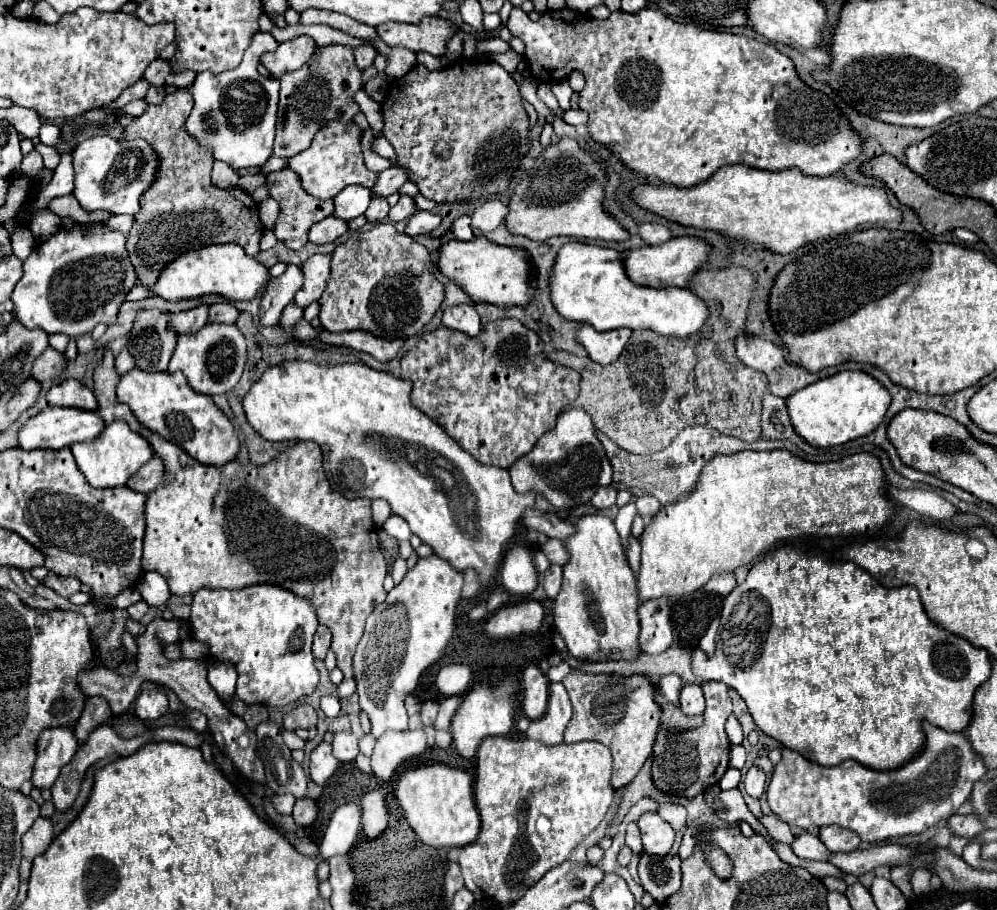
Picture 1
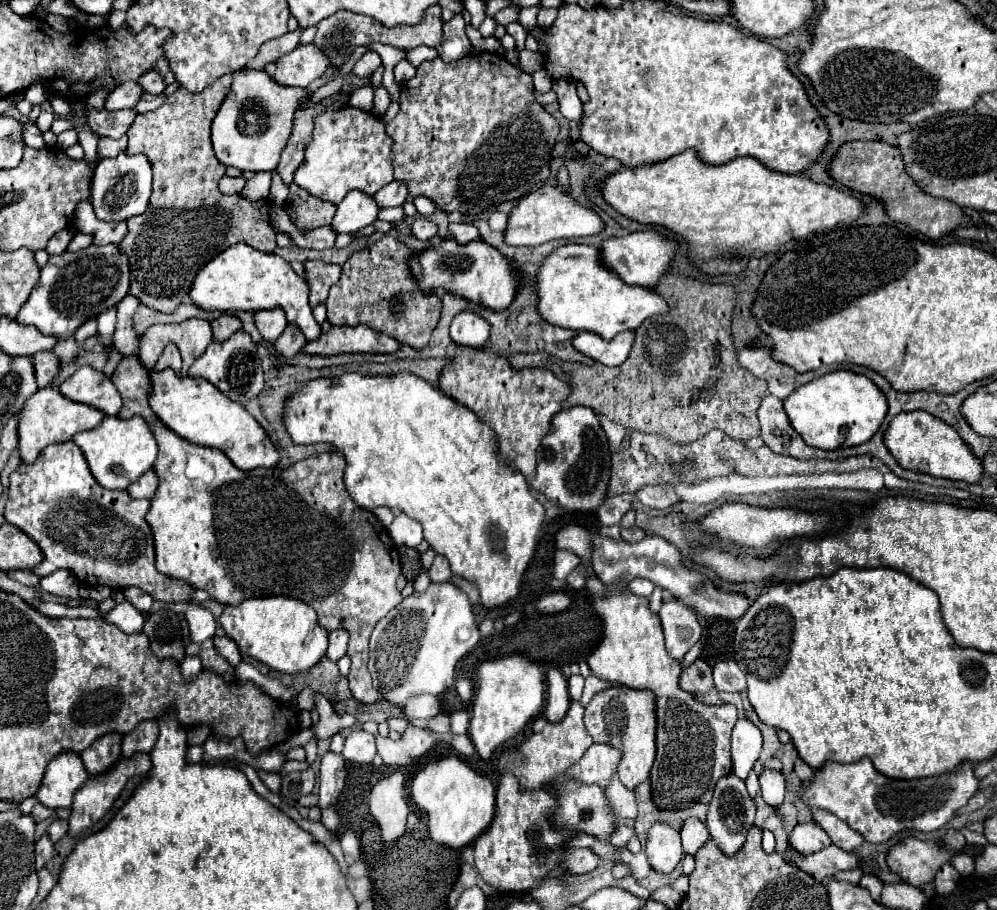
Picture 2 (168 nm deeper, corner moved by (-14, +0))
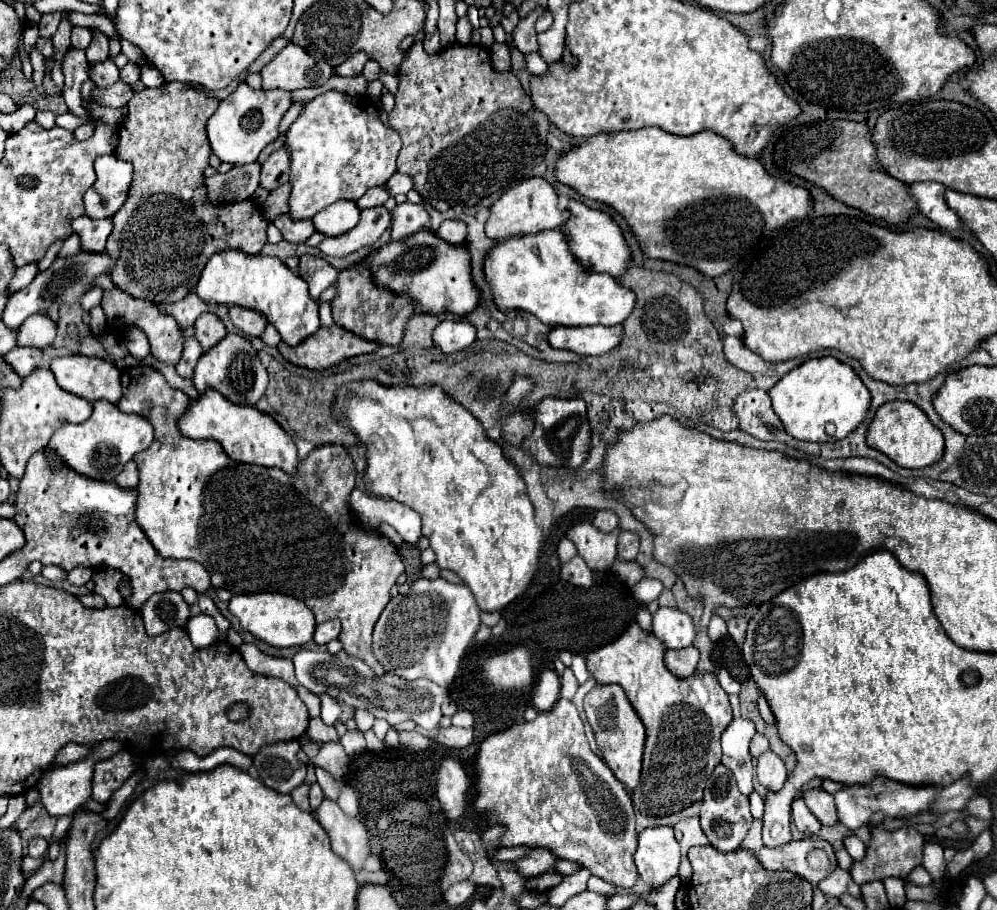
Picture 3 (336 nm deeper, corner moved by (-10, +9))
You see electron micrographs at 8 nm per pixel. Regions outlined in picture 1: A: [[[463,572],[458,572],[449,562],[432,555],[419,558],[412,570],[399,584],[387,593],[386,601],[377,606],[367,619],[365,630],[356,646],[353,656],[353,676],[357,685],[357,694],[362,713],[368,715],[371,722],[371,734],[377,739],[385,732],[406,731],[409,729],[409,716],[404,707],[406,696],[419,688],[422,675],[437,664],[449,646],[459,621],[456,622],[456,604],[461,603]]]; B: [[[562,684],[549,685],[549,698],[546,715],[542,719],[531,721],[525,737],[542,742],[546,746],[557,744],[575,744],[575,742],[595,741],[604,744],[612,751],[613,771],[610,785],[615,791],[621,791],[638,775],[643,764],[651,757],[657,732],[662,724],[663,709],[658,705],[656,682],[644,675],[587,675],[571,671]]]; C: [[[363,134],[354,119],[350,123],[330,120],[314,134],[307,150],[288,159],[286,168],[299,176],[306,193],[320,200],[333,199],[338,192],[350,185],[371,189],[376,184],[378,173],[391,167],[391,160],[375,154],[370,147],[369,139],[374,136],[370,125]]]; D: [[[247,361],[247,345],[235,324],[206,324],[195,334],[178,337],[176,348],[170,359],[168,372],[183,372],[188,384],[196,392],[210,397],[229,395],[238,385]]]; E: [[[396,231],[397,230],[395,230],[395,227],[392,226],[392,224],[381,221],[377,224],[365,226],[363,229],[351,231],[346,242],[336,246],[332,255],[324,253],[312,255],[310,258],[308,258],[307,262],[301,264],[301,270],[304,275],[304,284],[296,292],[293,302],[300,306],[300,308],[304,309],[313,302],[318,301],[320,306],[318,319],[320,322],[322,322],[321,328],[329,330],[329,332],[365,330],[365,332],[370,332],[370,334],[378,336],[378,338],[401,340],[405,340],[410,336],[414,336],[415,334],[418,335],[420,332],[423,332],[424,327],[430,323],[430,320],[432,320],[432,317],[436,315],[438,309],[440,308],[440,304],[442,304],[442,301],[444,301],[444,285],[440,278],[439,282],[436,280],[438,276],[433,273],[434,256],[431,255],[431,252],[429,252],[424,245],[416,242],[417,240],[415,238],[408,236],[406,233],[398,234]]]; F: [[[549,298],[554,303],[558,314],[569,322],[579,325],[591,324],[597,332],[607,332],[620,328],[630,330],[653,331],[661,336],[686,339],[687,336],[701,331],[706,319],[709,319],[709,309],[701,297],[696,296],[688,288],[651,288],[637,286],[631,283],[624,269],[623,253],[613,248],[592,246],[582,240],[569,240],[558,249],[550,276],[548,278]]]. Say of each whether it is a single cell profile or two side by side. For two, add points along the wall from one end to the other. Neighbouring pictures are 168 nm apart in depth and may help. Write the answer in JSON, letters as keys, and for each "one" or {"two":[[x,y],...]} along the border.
{"A":"one","B":{"two":[[563,683],[572,707],[572,715],[563,731],[564,742]]},"C":{"two":[[363,135],[360,143],[363,160],[368,168],[377,173]]},"D":"one","E":{"two":[[332,255],[330,258],[329,276],[325,280],[325,287],[319,300]]},"F":"one"}

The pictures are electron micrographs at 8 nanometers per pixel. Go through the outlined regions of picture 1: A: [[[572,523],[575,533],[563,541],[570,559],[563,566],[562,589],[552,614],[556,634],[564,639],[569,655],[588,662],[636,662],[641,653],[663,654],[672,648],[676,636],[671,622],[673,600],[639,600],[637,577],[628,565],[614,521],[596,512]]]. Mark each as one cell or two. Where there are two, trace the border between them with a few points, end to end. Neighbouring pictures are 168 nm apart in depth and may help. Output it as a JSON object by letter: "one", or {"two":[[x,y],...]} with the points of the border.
{"A":{"two":[[642,601],[637,609],[640,629],[638,632],[638,644],[641,652]]}}

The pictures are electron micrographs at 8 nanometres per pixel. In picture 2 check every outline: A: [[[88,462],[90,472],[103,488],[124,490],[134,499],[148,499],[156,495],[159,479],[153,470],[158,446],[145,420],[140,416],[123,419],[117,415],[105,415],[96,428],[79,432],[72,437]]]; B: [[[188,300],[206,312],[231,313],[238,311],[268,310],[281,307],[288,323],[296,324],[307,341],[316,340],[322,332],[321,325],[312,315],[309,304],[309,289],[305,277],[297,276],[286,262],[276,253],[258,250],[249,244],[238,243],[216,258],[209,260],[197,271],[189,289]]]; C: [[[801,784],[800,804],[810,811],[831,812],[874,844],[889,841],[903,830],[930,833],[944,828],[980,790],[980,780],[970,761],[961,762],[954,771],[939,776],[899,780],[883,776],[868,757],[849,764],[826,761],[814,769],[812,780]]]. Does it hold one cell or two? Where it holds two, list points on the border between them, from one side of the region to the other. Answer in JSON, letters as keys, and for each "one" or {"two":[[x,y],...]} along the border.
{"A":{"two":[[152,469],[148,469],[127,490]]},"B":"one","C":"one"}

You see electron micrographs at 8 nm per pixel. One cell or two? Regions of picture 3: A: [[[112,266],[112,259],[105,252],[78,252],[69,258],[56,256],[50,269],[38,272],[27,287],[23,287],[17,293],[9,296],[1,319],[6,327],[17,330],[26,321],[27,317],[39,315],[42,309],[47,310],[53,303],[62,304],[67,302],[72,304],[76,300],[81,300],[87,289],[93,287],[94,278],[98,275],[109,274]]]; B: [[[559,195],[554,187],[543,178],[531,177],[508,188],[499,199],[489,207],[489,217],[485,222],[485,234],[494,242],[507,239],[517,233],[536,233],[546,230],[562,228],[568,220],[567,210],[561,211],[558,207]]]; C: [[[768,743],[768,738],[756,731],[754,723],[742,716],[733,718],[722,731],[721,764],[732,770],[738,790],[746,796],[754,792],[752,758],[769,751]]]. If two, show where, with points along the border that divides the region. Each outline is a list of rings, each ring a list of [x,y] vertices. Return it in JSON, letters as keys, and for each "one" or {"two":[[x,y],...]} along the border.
{"A":"one","B":"one","C":{"two":[[756,731],[748,746],[749,753],[753,757]]}}

